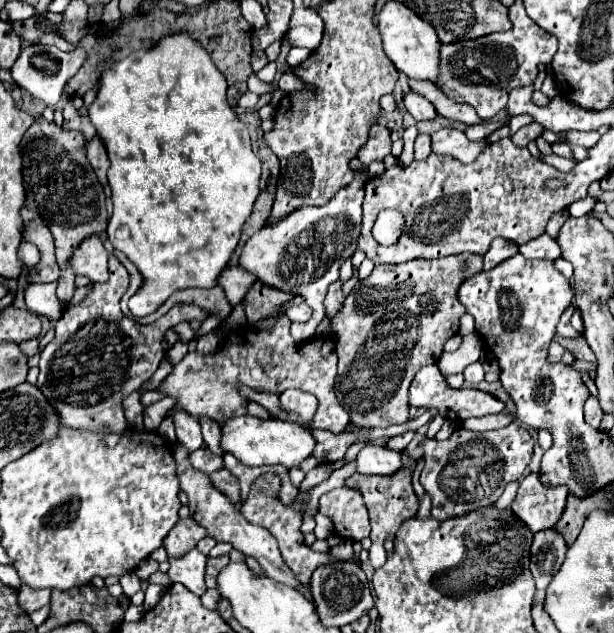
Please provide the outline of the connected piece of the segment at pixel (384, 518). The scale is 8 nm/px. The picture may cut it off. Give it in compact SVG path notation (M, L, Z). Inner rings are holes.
M400 467L400 471L392 473L392 477L372 477L372 475L362 475L362 473L354 473L352 477L346 479L346 487L352 487L356 491L362 493L364 503L368 507L368 515L370 515L370 525L372 525L372 547L370 547L370 563L372 567L380 567L384 565L386 559L386 551L384 551L384 541L386 539L394 539L394 535L398 533L400 525L406 519L416 516L418 510L418 498L414 489L408 489L408 483L412 483L412 469L410 467Z

